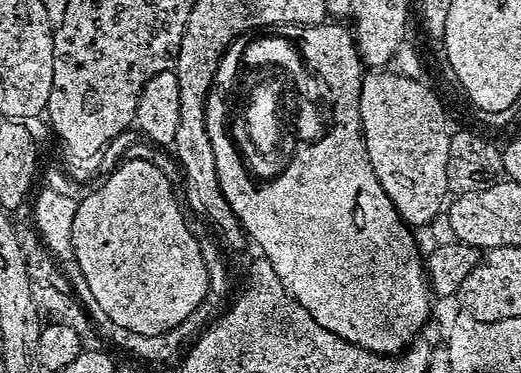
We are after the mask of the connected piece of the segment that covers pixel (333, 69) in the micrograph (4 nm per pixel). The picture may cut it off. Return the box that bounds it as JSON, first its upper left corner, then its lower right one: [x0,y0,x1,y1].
[212,22,431,356]

